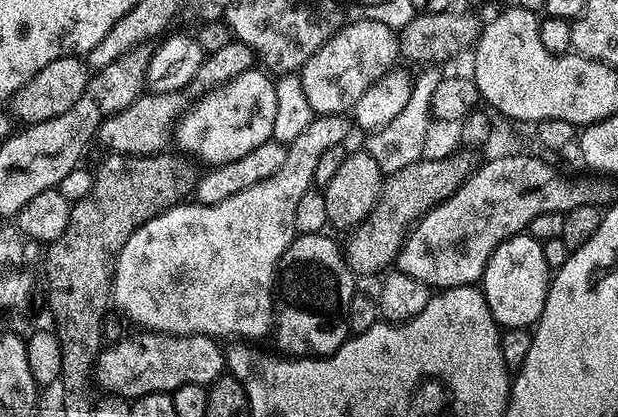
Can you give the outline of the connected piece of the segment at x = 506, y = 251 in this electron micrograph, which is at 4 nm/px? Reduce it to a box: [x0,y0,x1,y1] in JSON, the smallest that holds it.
[480,232,552,330]

